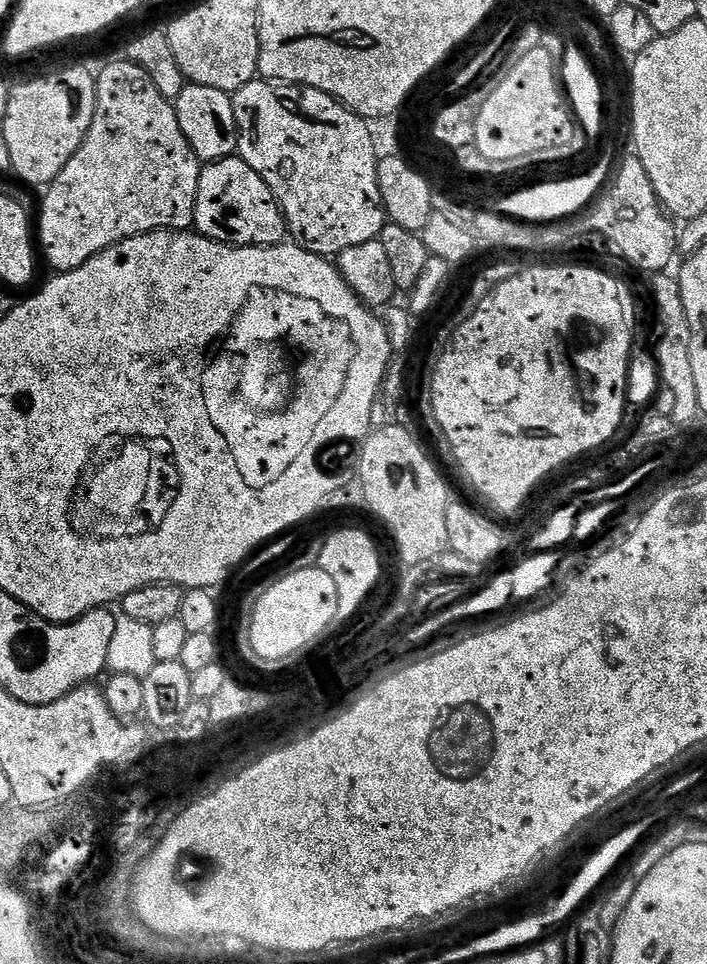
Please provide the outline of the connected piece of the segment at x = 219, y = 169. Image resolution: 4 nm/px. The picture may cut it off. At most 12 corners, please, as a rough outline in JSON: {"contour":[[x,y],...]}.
{"contour":[[239,155],[205,163],[195,231],[283,244],[284,211]]}

